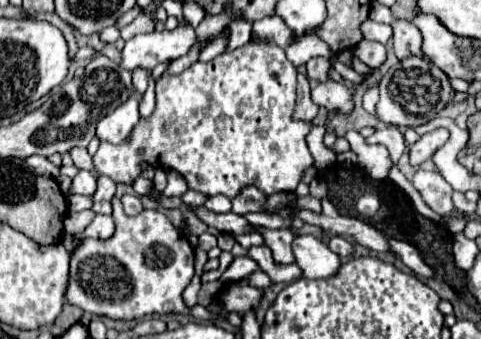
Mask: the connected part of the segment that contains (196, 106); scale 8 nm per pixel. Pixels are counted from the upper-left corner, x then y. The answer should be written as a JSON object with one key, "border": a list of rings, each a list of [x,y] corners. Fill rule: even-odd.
{"border":[[[256,41],[226,51],[208,63],[196,61],[178,75],[162,73],[156,81],[156,107],[152,115],[140,119],[122,145],[100,141],[100,149],[94,155],[96,171],[116,183],[132,185],[140,177],[142,163],[156,169],[174,169],[186,179],[190,189],[206,197],[226,195],[228,199],[234,199],[250,185],[258,187],[264,195],[294,193],[306,169],[314,165],[314,157],[306,145],[306,135],[314,125],[312,121],[292,119],[296,105],[296,75],[298,71],[288,61],[282,47]]]}

